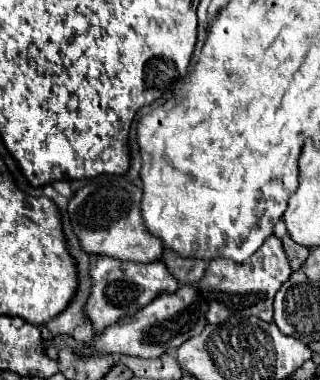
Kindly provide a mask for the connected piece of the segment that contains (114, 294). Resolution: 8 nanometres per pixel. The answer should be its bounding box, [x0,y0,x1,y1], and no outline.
[86,255,178,331]

